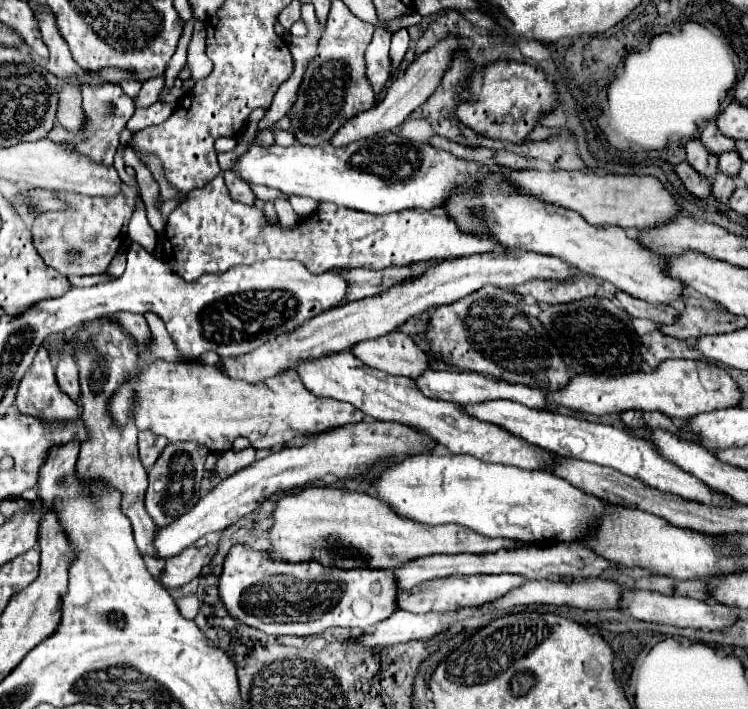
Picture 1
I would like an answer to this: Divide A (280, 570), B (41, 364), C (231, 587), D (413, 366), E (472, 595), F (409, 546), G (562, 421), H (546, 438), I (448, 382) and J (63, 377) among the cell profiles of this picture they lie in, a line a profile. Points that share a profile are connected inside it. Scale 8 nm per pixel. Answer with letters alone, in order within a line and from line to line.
A C
B
D
E
F
G H
I
J

